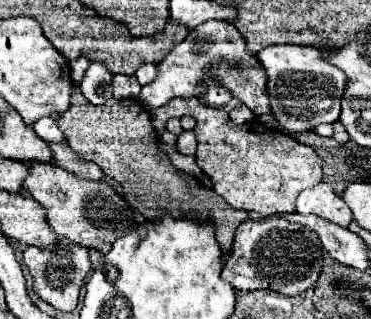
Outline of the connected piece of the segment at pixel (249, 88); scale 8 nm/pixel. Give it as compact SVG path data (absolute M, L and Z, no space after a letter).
M225 20L206 21L190 31L188 37L158 63L156 79L150 85L142 87L138 101L142 107L148 107L148 111L152 111L170 99L200 95L204 91L204 73L214 75L226 89L234 93L236 99L242 99L242 103L254 115L270 113L270 99L266 97L266 73L260 67L258 59L246 51L246 43L238 29Z

